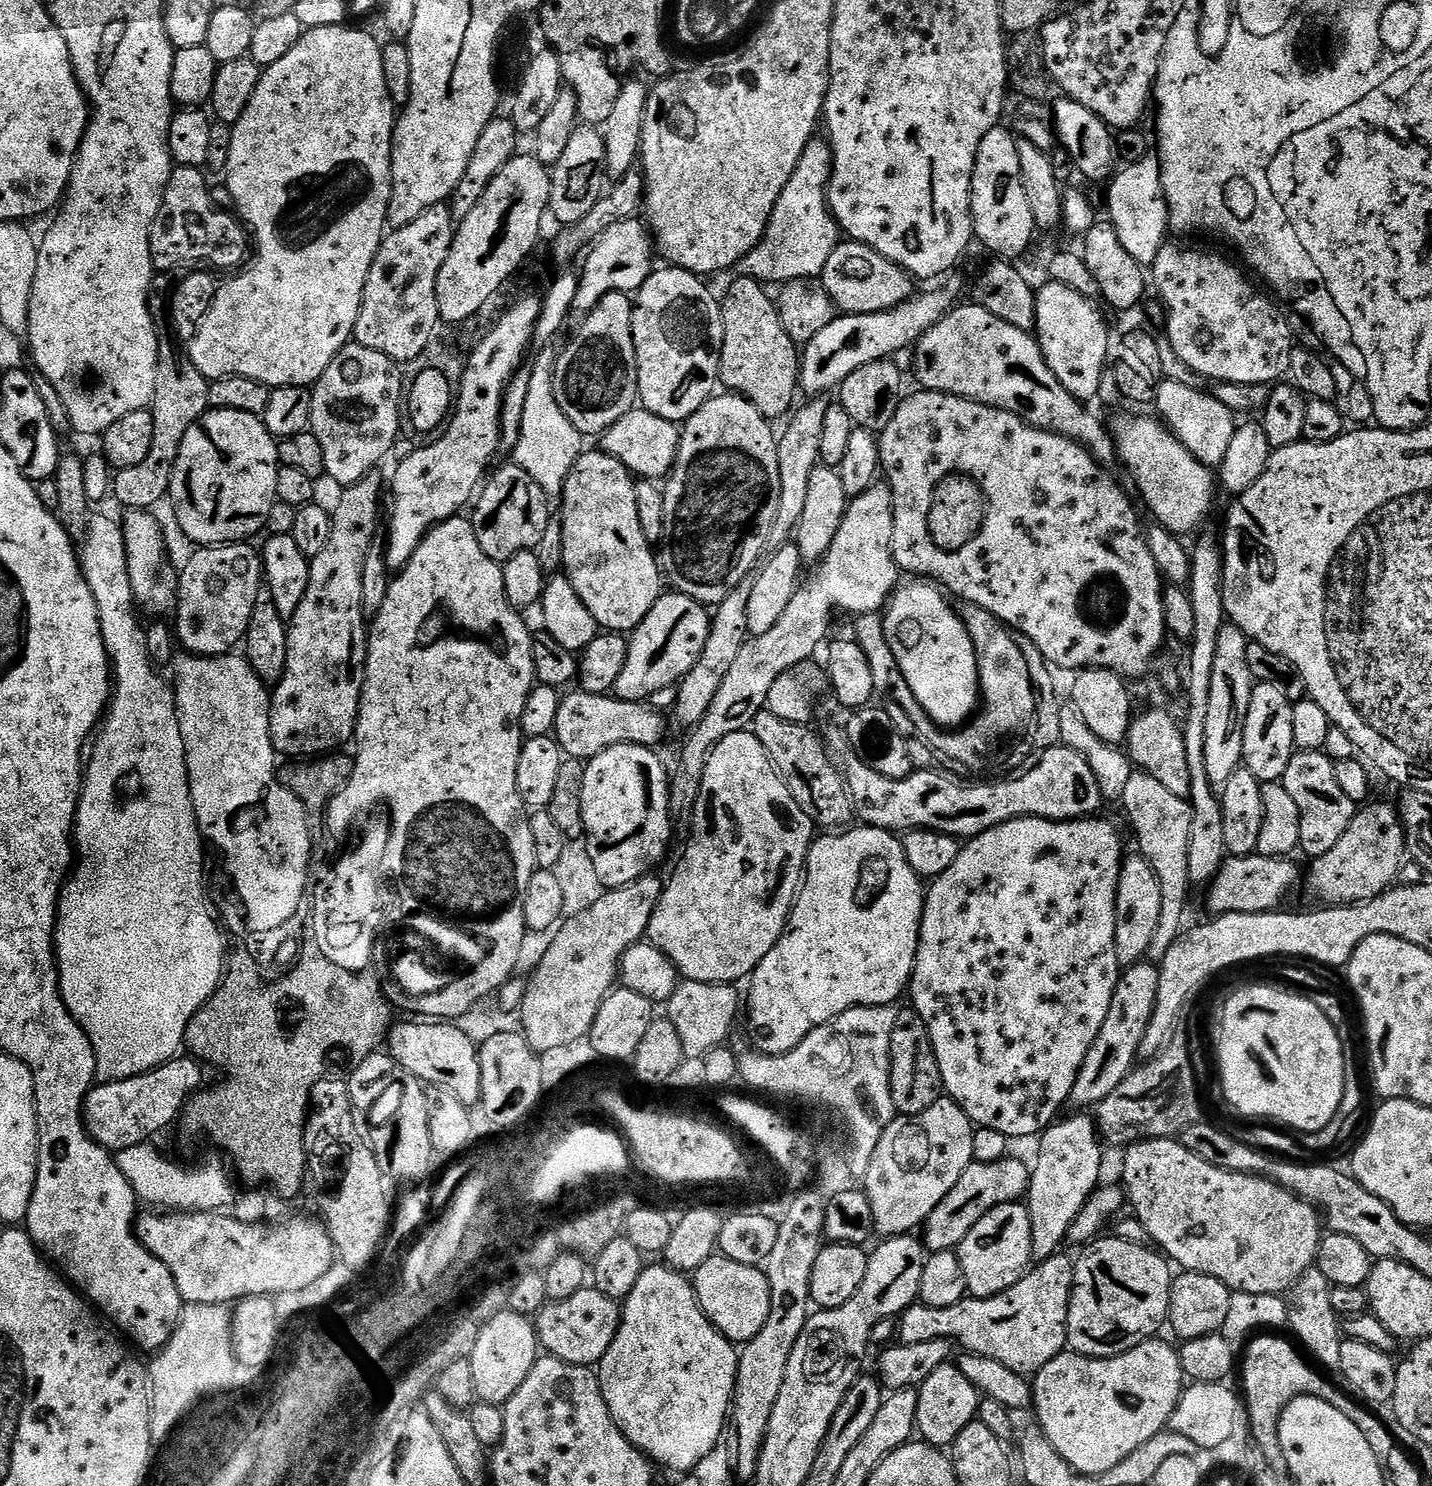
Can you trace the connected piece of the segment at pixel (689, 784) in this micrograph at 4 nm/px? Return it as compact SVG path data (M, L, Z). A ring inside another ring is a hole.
M877 482L865 494L853 497L849 503L842 524L830 544L830 550L813 568L812 574L797 587L790 605L786 606L785 613L779 618L777 625L768 630L764 635L749 637L743 644L741 653L730 666L722 687L710 704L710 709L703 716L702 722L697 724L689 733L689 740L683 746L678 766L674 768L674 775L670 780L672 790L672 823L677 833L684 834L689 831L692 815L698 802L698 794L702 790L702 777L705 774L706 762L714 746L722 738L730 734L745 731L762 712L768 703L770 689L777 678L781 677L788 669L798 664L807 663L820 646L827 641L827 634L832 624L835 608L842 612L852 612L857 616L862 613L880 612L886 605L892 593L900 582L900 571L893 558L893 494L887 483Z

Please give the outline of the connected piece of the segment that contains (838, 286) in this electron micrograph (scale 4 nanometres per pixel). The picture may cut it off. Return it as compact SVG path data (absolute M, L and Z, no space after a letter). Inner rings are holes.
M841 242L826 261L822 277L830 298L841 313L857 316L885 312L914 295L914 277L902 266L890 262L870 246L855 242Z

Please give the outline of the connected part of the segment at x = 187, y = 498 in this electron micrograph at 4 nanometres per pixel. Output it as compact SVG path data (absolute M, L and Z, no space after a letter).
M211 409L204 413L203 418L190 430L186 430L186 438L182 438L180 453L174 466L172 475L172 487L170 489L170 501L172 508L176 511L176 524L193 540L196 546L215 546L218 544L235 544L237 542L247 541L248 536L256 536L259 532L263 533L268 526L270 518L270 506L276 504L276 491L278 490L278 470L282 467L280 463L280 449L278 447L277 437L269 434L267 426L263 419L254 414L242 414L242 410L218 410Z

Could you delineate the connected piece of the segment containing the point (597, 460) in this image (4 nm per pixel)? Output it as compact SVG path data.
M584 450L581 455L574 462L573 468L569 472L569 476L565 480L564 491L562 493L562 501L564 500L564 505L561 506L560 512L558 512L558 518L562 522L562 542L564 543L564 563L562 565L563 575L567 576L570 586L574 586L574 590L578 590L578 598L582 598L582 602L586 602L586 610L590 610L590 614L594 614L597 624L600 625L601 629L606 632L619 632L621 634L630 634L634 629L639 626L642 622L642 618L646 618L646 614L650 614L650 610L654 606L654 602L658 602L662 595L662 587L660 588L660 580L662 584L662 569L657 556L654 551L653 545L649 544L646 540L645 534L642 534L641 523L638 520L638 502L636 501L636 485L637 481L634 479L631 472L629 472L628 467L622 462L618 462L618 458L614 458L610 454L606 454L603 450L595 450L596 452L590 452L590 450Z

